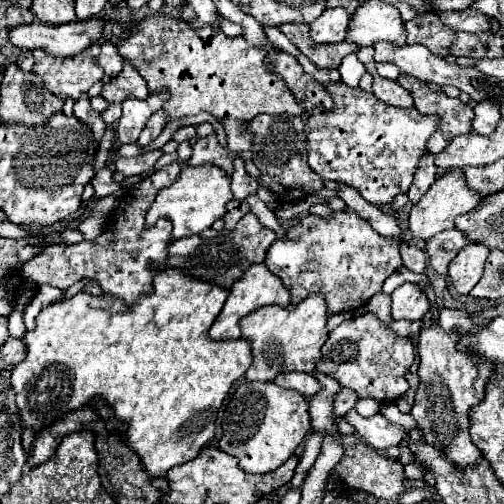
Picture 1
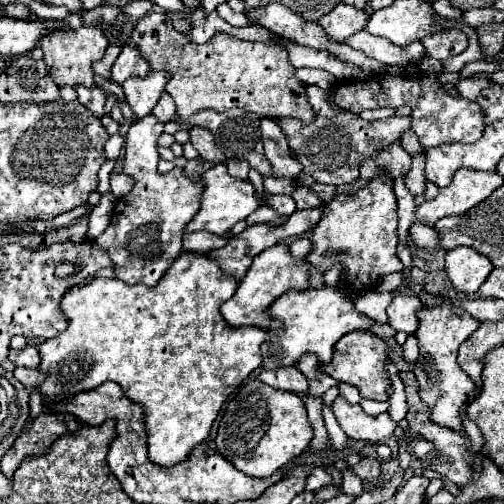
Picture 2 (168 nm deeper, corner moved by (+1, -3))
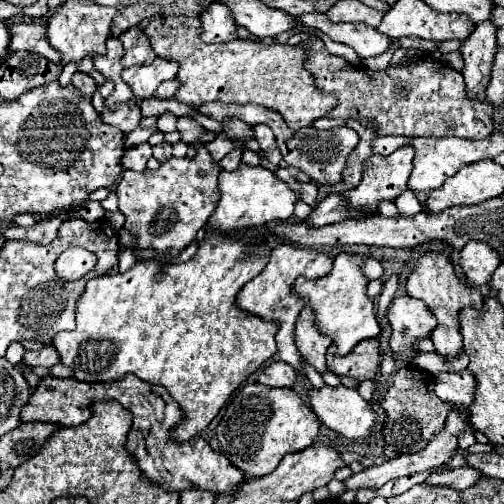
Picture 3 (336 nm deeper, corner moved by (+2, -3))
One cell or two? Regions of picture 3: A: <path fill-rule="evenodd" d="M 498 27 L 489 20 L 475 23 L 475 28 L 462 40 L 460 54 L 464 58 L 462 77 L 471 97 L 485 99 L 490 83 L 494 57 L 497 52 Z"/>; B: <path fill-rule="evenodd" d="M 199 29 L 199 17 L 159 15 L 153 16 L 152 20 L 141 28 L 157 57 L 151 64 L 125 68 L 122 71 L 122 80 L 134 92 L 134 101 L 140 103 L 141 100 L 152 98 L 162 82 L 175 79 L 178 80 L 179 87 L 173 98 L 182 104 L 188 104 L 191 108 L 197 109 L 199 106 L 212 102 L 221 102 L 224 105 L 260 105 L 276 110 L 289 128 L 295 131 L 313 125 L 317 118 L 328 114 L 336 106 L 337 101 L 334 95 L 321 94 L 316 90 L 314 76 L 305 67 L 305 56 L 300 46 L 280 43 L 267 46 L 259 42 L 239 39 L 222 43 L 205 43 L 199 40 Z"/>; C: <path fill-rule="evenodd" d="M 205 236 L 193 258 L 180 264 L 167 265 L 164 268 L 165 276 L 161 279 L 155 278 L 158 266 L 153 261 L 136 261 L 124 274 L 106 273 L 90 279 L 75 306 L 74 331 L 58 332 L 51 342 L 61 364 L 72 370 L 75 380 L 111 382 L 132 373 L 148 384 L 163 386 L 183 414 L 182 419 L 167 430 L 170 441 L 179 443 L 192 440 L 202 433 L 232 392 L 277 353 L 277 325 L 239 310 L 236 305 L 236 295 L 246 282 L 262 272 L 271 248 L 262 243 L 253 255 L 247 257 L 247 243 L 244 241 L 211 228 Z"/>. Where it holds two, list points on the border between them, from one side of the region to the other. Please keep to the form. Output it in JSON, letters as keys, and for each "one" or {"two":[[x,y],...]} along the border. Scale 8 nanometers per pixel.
{"A":"one","B":{"two":[[157,57],[174,61],[177,64],[178,68],[175,79]]},"C":"one"}

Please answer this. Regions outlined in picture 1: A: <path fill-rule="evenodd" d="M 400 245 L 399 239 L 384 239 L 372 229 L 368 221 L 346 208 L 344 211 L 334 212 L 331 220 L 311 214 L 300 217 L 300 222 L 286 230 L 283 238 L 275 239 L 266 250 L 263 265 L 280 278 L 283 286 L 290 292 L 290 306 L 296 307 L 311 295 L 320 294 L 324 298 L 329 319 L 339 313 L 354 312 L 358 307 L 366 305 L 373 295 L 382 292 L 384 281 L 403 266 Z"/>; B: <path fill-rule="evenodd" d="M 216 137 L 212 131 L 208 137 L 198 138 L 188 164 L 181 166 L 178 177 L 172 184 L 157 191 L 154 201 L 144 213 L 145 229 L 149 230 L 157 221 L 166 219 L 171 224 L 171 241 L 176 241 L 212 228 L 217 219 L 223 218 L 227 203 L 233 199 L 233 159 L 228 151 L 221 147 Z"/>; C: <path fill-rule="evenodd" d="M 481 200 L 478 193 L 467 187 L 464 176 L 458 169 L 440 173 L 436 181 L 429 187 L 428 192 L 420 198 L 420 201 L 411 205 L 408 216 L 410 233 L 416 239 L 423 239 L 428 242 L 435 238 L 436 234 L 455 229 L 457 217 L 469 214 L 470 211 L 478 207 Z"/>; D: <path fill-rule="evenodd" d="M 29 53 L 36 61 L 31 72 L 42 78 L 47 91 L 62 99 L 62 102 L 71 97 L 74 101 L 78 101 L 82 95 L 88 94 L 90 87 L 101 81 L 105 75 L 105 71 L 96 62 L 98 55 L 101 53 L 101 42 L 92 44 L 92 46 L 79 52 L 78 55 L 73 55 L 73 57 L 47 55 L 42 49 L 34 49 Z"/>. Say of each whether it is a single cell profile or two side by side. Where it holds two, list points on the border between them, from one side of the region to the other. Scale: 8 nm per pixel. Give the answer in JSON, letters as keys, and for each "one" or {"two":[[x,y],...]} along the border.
{"A":"one","B":{"two":[[188,164],[211,163],[218,166],[230,178]]},"C":"one","D":"one"}

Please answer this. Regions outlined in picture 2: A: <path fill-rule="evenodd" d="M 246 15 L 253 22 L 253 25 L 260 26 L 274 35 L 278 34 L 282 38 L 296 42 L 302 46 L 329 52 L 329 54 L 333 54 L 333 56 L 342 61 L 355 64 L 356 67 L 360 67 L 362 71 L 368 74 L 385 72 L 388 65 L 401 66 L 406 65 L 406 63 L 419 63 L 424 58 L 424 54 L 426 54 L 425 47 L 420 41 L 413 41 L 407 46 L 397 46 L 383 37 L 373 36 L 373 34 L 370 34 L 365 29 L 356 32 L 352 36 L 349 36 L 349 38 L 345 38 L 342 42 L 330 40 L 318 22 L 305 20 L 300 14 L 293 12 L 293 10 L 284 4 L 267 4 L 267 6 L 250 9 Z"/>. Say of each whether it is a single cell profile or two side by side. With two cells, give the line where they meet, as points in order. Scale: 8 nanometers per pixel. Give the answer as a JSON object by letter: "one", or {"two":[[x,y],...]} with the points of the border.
{"A":{"two":[[341,42],[364,54],[387,65]]}}

